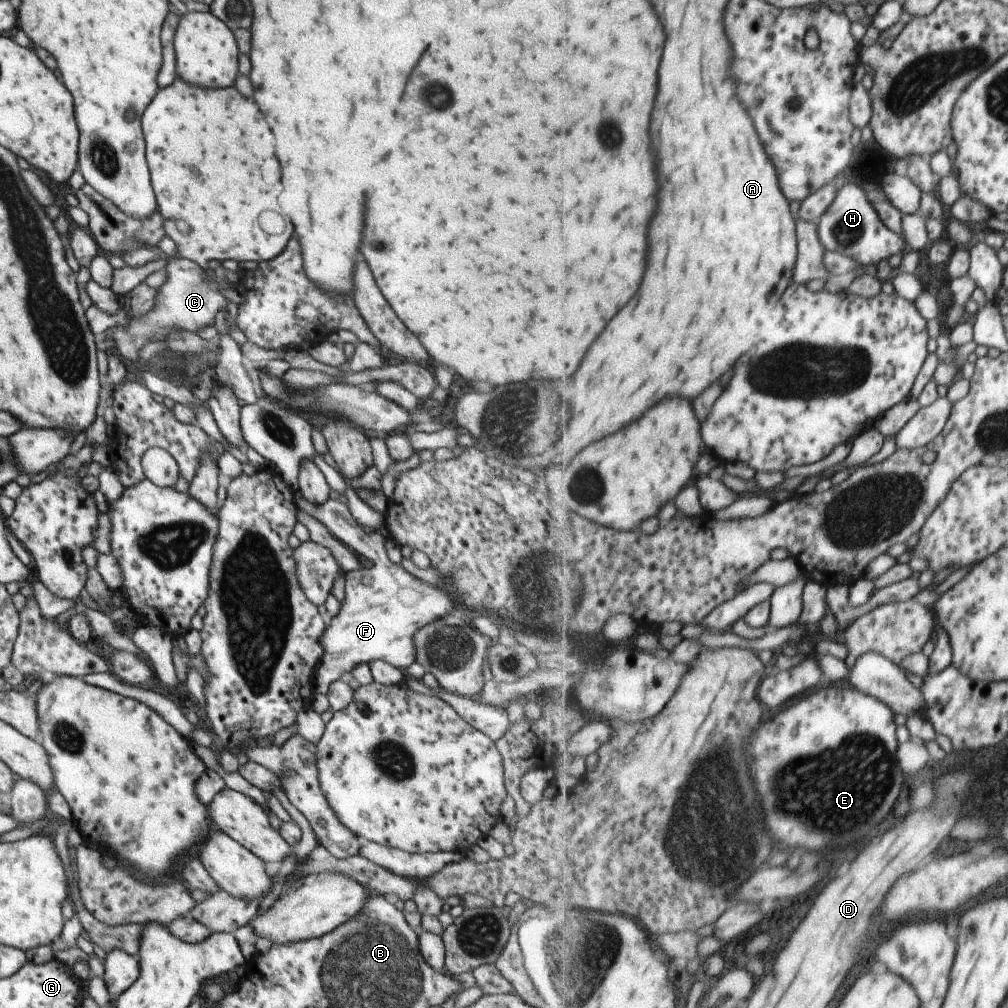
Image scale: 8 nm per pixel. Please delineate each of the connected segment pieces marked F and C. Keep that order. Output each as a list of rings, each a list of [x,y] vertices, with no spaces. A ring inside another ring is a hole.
[[[294,489],[293,493],[294,504],[299,511],[305,511],[325,526],[336,539],[344,541],[353,553],[357,552],[357,554],[361,554],[363,558],[367,558],[371,562],[371,566],[367,566],[367,568],[346,571],[342,574],[344,577],[344,599],[340,603],[338,614],[331,618],[329,626],[325,627],[323,634],[320,636],[322,657],[317,661],[314,670],[315,692],[325,695],[329,684],[339,679],[345,679],[354,666],[359,663],[369,664],[372,660],[382,660],[403,671],[414,662],[415,644],[413,644],[413,635],[416,631],[447,613],[453,612],[459,604],[454,601],[447,590],[429,585],[406,572],[401,565],[391,562],[387,558],[382,536],[377,530],[373,530],[372,534],[365,534],[357,525],[353,516],[349,514],[347,506],[339,500],[328,498],[321,504],[310,503],[299,490]]]
[[[169,257],[165,260],[166,262],[160,265],[165,271],[165,280],[156,290],[152,309],[138,317],[129,317],[127,326],[113,327],[106,332],[107,338],[113,340],[117,353],[125,360],[141,360],[139,348],[149,342],[164,340],[170,343],[167,338],[175,330],[197,334],[205,326],[213,325],[217,312],[227,312],[227,299],[221,294],[221,287],[217,282],[205,273],[206,267],[202,268],[196,262],[183,257]]]

